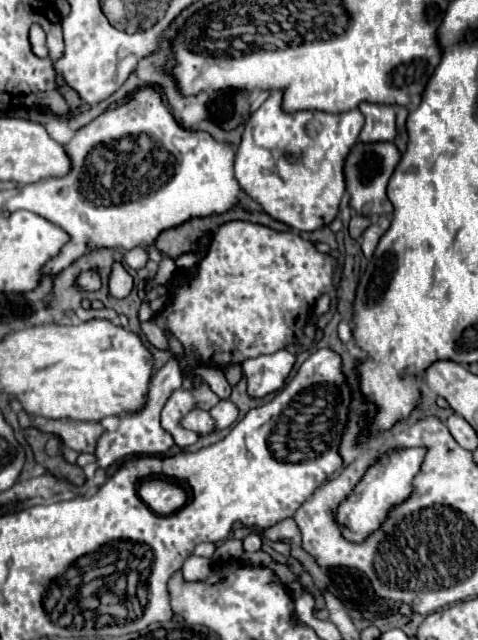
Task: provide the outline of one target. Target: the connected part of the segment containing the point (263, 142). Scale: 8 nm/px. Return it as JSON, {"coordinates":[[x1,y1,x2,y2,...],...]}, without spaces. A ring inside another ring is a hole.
{"coordinates":[[272,91,262,107,246,121,242,141,234,157,234,177,240,189,252,201,256,201,272,219,286,223,290,229,296,231,316,231,328,227,338,215,340,199,346,193,344,161,358,141,358,133,362,129,362,113,358,113,358,109,340,115,320,111,284,113,280,109,280,103,282,91]]}

